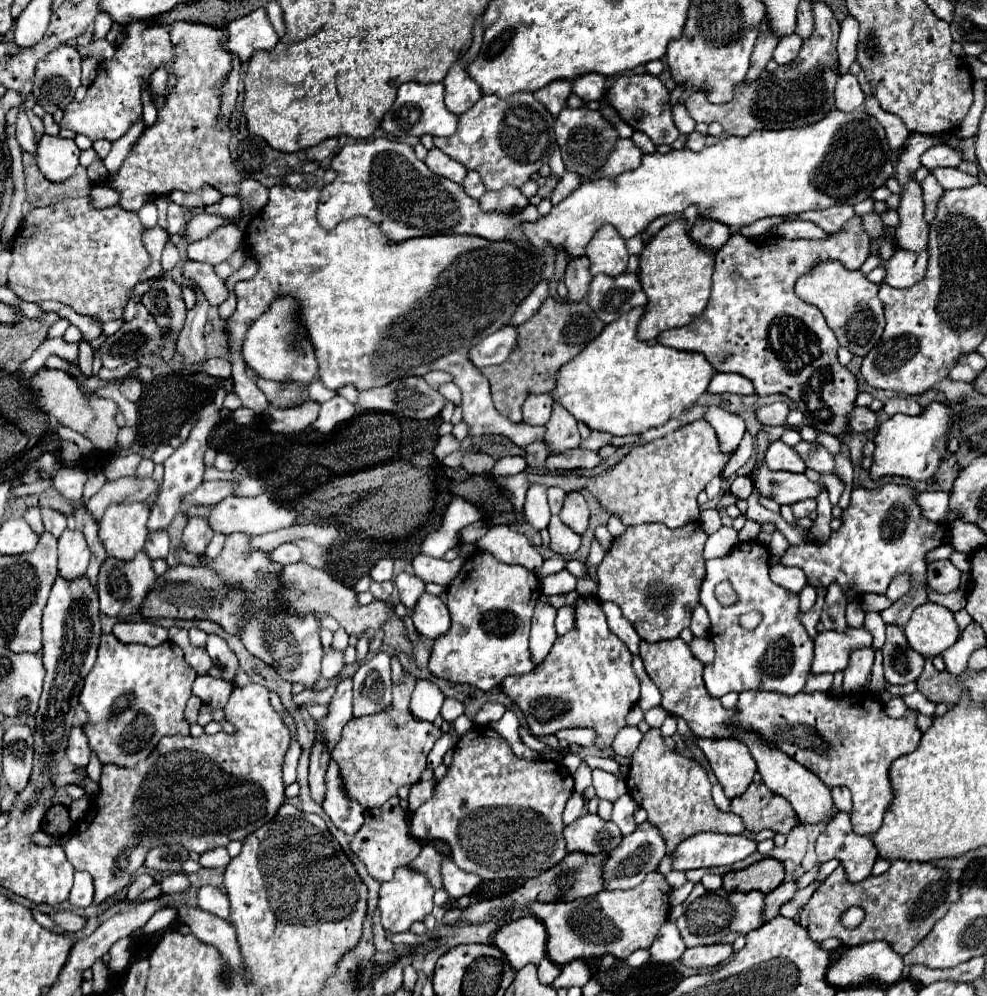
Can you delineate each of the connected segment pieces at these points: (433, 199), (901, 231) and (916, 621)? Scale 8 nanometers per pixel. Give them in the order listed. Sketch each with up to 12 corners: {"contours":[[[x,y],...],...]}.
{"contours":[[[394,139],[346,143],[322,189],[324,231],[368,217],[394,241],[490,241],[524,221],[486,213]],[[914,175],[904,185],[896,245],[924,251],[922,187]],[[926,601],[904,633],[914,651],[936,657],[956,643],[950,609]]]}

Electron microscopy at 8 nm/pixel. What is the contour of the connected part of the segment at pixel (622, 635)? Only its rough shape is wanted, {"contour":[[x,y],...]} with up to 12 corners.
{"contour":[[602,603],[608,627],[622,643],[638,653],[640,637],[622,617],[616,603]]}

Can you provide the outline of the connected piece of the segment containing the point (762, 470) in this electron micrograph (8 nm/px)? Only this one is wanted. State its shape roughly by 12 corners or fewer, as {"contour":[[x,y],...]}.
{"contour":[[756,471],[758,491],[780,505],[816,499],[824,489],[804,473]]}

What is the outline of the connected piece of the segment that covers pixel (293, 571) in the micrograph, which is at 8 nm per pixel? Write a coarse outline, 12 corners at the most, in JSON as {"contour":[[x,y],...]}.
{"contour":[[306,563],[284,565],[284,603],[332,615],[348,635],[370,639],[388,607],[356,605],[342,581]]}

